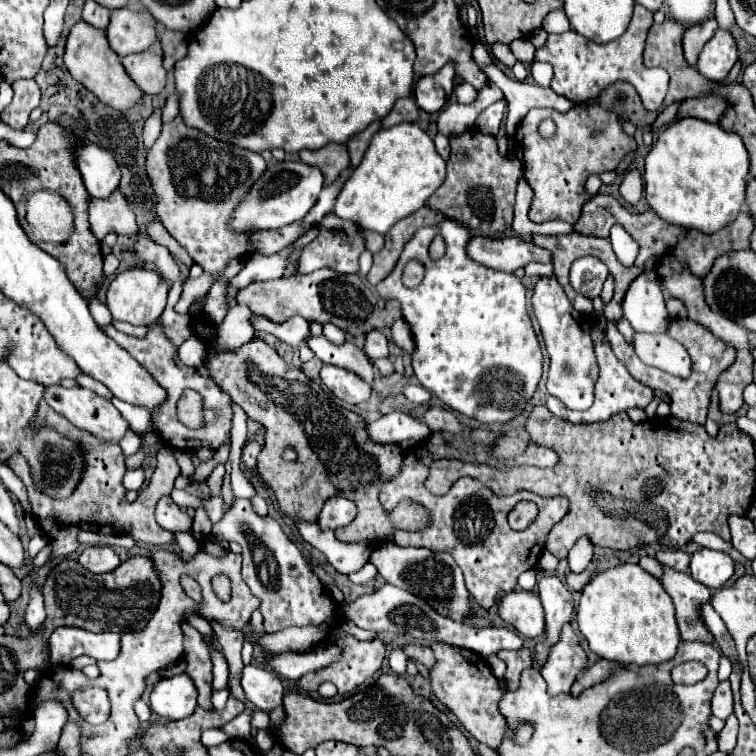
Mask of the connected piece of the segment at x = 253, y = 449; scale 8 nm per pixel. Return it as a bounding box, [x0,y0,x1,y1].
[241,441,261,468]

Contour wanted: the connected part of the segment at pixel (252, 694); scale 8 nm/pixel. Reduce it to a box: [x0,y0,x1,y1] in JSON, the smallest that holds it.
[241,653,283,711]

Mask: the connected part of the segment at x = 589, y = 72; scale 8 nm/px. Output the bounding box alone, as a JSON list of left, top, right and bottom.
[535,5,669,111]

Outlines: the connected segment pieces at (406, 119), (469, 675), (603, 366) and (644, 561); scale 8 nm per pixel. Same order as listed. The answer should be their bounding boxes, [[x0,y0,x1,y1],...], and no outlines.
[[381,97,419,129],[431,643,535,751],[547,329,655,423],[639,557,663,577]]

